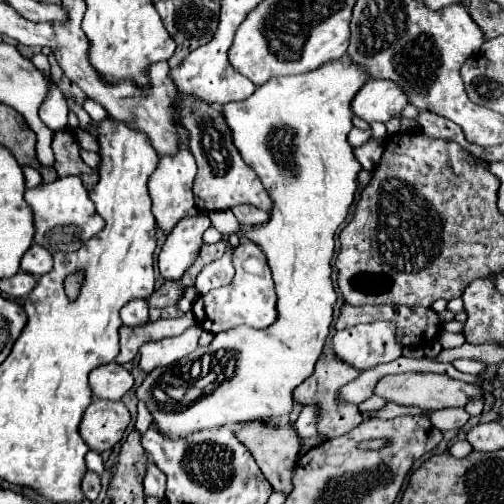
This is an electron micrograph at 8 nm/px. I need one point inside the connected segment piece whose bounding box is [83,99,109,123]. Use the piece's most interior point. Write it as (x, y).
(98, 113)

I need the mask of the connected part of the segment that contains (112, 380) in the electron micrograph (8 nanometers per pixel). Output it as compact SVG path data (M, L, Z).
M109 363L89 373L89 385L99 399L119 401L133 387L133 375L119 363Z

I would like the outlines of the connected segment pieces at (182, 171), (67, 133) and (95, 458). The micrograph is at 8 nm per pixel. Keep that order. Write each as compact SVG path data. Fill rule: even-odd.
M177 123L175 127L177 127L177 135L179 135L179 149L173 155L159 157L157 171L153 171L153 175L149 177L149 183L147 183L151 201L153 201L153 215L157 219L157 225L165 233L169 233L183 217L197 213L195 199L191 193L193 177L197 173L197 165L195 165L195 159L191 155L191 149L189 149L189 131L181 123Z
M61 129L55 133L53 137L53 153L55 153L55 171L59 173L59 177L67 177L67 175L77 175L81 177L83 185L87 191L91 191L93 185L97 185L99 181L99 173L95 169L89 169L79 151L81 151L81 145L79 145L79 139L75 137L75 133L71 129Z
M89 451L87 457L85 457L85 461L87 461L87 469L89 471L95 471L99 475L103 473L103 459L101 459L101 455L97 451Z

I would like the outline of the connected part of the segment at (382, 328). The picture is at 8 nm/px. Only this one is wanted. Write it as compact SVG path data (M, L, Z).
M389 321L353 325L337 331L331 351L357 371L367 371L401 357L401 345L395 341L395 325Z

